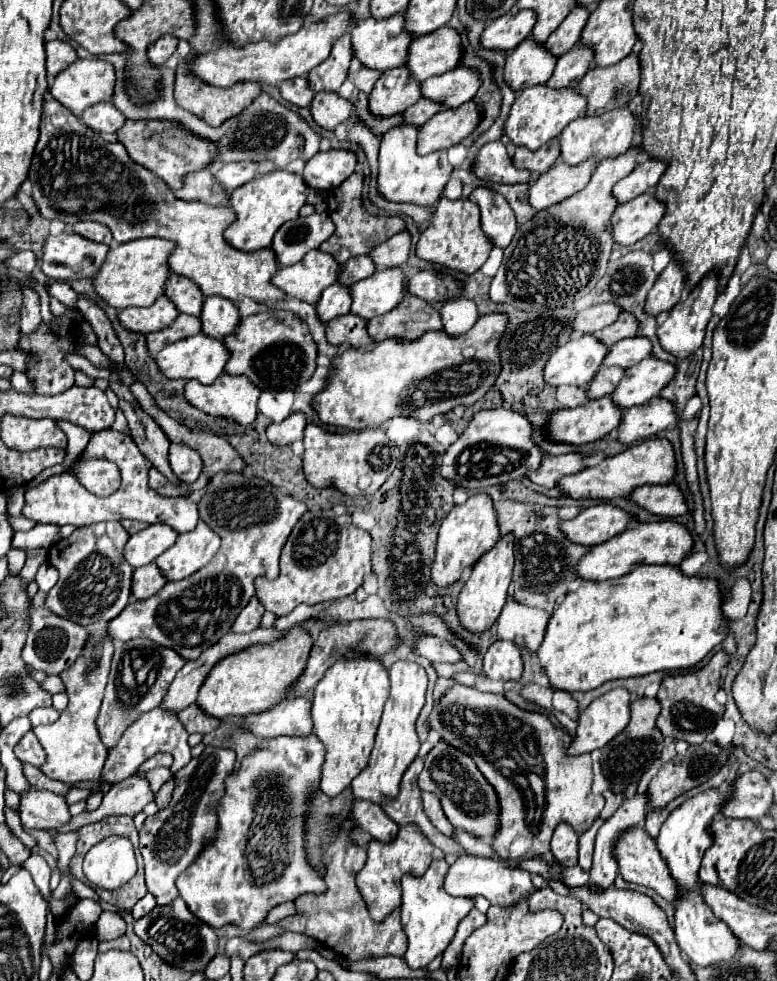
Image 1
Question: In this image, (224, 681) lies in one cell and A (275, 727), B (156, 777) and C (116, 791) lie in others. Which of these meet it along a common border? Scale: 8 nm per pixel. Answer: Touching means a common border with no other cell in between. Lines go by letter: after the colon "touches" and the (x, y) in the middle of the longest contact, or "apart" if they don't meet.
A: touches (264, 710)
B: apart
C: apart

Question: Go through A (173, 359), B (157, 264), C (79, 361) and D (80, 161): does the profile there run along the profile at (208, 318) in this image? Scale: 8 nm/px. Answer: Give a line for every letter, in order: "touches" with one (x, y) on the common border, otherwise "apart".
A: touches (211, 336)
B: apart
C: apart
D: touches (220, 296)

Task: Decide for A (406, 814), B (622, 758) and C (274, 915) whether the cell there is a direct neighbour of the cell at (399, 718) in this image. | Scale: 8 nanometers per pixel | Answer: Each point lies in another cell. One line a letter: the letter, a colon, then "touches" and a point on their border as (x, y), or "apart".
A: touches (401, 781)
B: apart
C: apart

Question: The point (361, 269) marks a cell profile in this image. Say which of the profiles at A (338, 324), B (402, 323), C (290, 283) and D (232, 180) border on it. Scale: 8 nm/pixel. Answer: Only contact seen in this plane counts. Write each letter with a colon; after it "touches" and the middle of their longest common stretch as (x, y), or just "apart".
A: apart
B: apart
C: touches (337, 273)
D: apart

